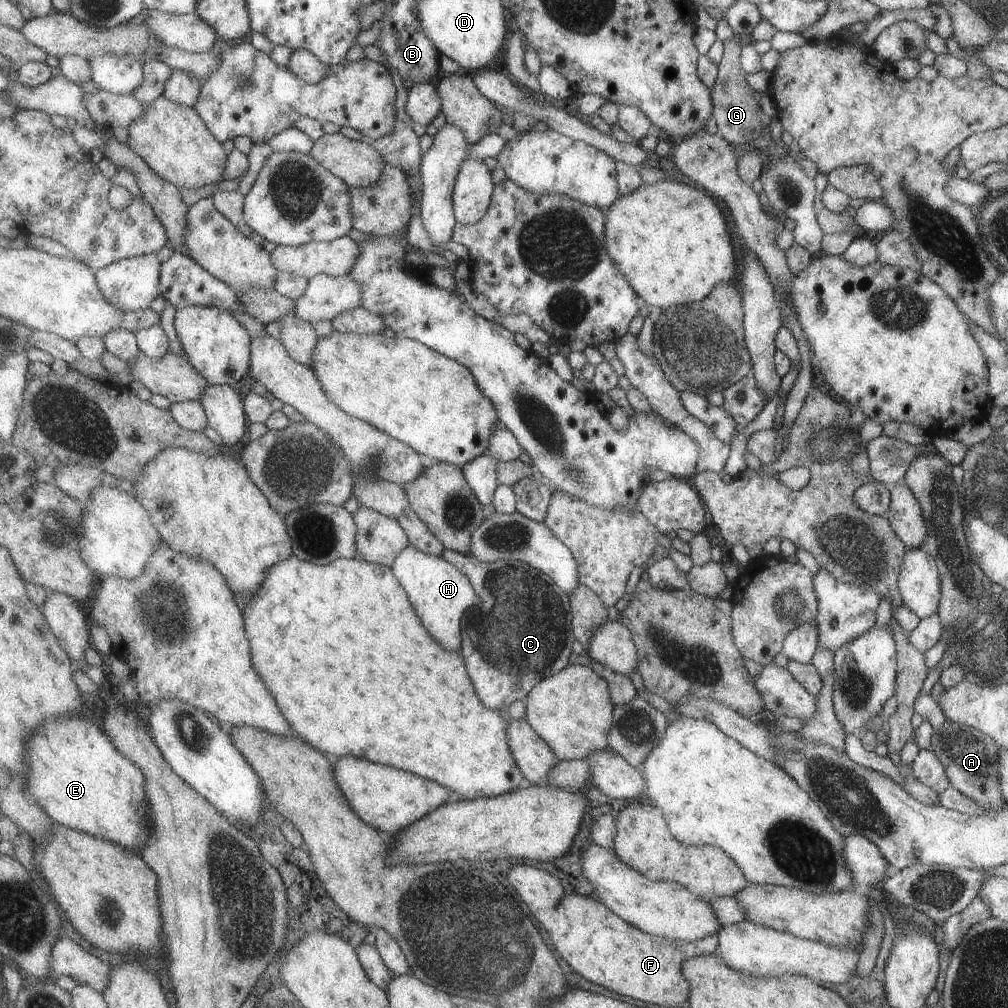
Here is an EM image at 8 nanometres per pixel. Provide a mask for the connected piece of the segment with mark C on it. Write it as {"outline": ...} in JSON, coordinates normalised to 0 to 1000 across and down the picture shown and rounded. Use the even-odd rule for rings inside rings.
{"outline":[[[445,545],[438,552],[462,568],[477,593],[477,599],[465,603],[459,611],[459,651],[479,698],[503,708],[509,696],[520,696],[535,677],[565,660],[568,639],[572,636],[565,590],[551,579],[545,569],[517,557],[482,559],[469,549],[459,550]]]}

